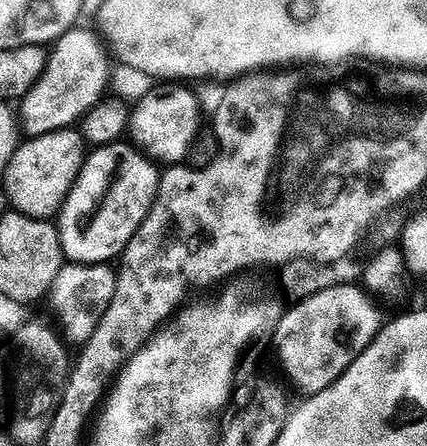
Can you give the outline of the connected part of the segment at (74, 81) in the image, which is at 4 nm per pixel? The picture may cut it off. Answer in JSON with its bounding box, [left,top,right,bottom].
[17,28,108,138]

